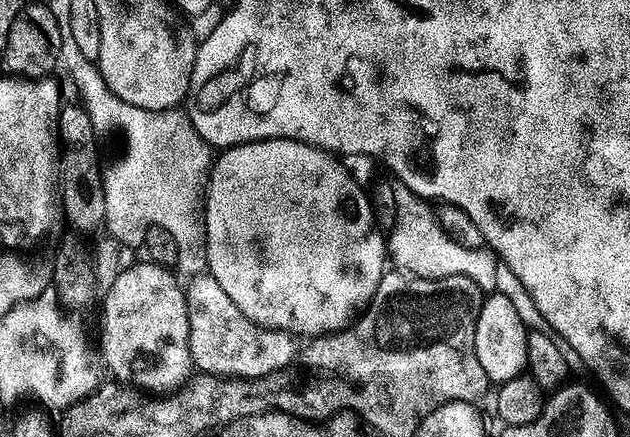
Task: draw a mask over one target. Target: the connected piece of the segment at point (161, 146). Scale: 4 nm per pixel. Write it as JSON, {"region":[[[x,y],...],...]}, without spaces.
{"region":[[[67,20],[61,22],[59,64],[69,73],[81,96],[80,103],[91,119],[93,130],[116,132],[123,128],[125,154],[116,165],[108,165],[102,173],[106,233],[120,243],[139,248],[144,245],[149,228],[165,228],[179,246],[176,273],[187,280],[206,273],[209,266],[202,208],[204,188],[213,163],[212,147],[196,132],[184,109],[136,108],[115,96],[103,80],[101,67],[79,52]]]}

